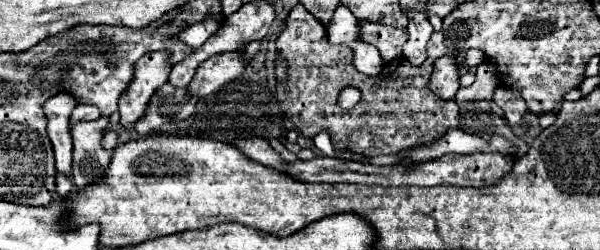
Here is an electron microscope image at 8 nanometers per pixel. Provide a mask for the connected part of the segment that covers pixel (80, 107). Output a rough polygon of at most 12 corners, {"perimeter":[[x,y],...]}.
{"perimeter":[[77,104],[71,112],[71,126],[83,120],[97,120],[95,106]]}

